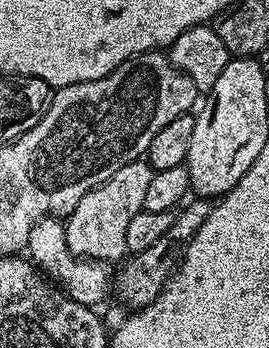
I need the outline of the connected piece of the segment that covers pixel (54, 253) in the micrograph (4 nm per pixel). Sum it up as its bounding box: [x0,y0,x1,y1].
[28,217,112,307]

